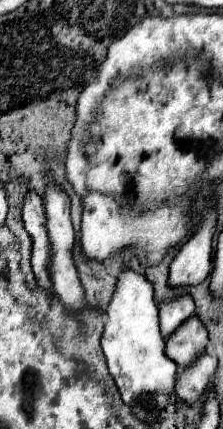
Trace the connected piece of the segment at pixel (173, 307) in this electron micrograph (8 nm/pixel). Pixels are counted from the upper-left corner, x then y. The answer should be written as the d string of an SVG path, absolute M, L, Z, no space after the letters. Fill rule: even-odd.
M182 294L178 298L172 298L164 304L160 304L158 308L160 308L162 336L168 338L182 322L186 322L194 314L194 300L188 294Z

